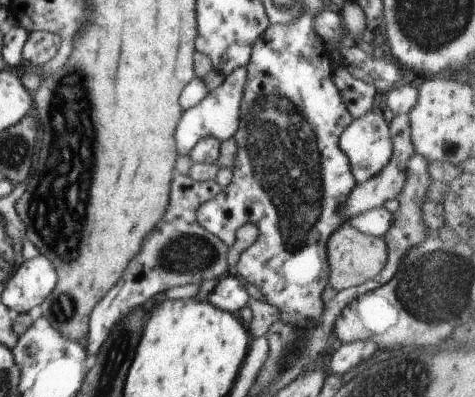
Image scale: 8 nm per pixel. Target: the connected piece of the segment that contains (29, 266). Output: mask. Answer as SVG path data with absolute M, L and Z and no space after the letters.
M38 254L32 259L25 260L14 272L14 276L10 278L1 294L1 300L13 314L28 313L34 306L40 306L48 298L50 292L54 290L54 284L56 284L54 266L50 266L50 260Z

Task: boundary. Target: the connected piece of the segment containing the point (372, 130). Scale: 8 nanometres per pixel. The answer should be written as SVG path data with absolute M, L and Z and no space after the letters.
M372 111L364 114L362 118L353 118L352 124L342 132L338 146L350 160L352 174L354 174L357 184L370 180L380 170L386 168L386 164L388 164L393 153L388 118Z

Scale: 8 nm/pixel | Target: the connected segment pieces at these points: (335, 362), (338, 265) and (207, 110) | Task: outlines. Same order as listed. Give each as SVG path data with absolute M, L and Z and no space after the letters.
M356 341L343 343L343 345L333 354L329 365L329 372L333 374L344 374L350 368L358 366L360 362L368 360L377 346L372 341Z
M346 222L330 236L326 245L328 266L330 268L329 285L338 292L348 290L376 278L388 262L388 248L383 237L375 237Z
M238 68L226 76L224 83L218 88L210 91L204 100L188 112L182 114L180 124L176 128L176 150L178 154L186 156L202 138L216 138L220 142L232 138L238 132L240 126L240 106L242 106L242 96L244 96L244 86L246 86L246 68Z

